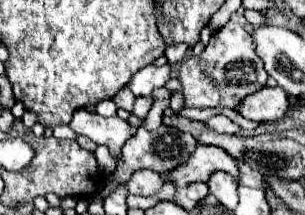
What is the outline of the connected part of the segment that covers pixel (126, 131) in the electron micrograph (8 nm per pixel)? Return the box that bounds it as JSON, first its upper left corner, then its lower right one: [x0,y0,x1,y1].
[69,109,135,157]

